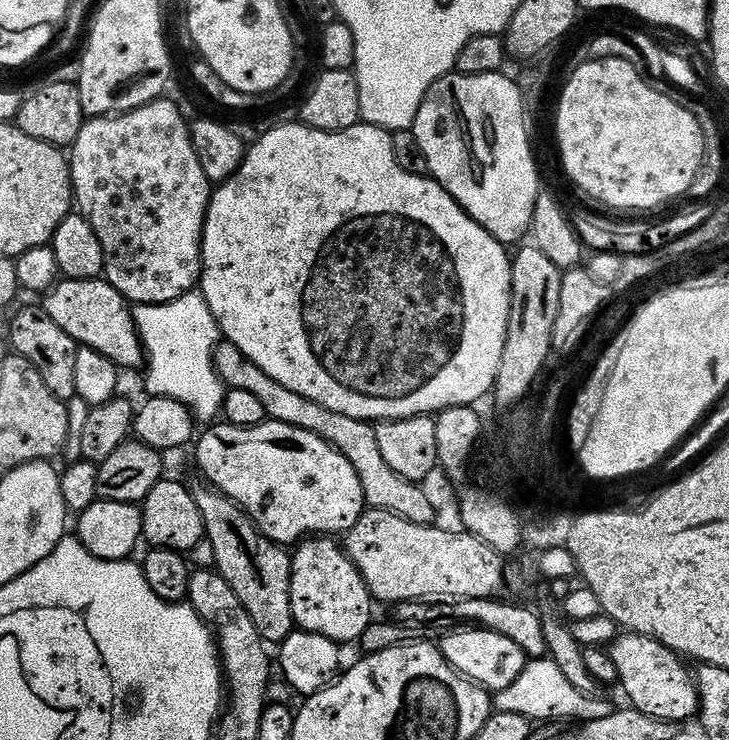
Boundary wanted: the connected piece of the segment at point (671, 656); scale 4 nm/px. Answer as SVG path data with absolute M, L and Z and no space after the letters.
M621 631L606 651L616 667L618 688L628 695L627 703L642 714L650 714L650 718L662 718L673 722L688 720L700 711L699 694L693 673L687 668L685 661L677 653L652 636L644 636L641 632Z

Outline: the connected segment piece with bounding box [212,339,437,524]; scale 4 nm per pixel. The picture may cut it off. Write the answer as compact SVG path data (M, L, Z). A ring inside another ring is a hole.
M221 339L217 343L212 352L212 365L225 386L256 395L258 402L262 402L267 419L286 422L286 426L298 426L322 438L331 448L336 448L338 454L342 454L342 458L346 458L350 466L354 466L354 474L358 474L358 486L362 486L367 507L381 508L419 524L431 524L437 519L436 512L432 509L431 498L420 489L423 487L419 483L402 478L402 474L386 466L381 452L378 451L375 427L369 421L350 418L350 414L326 410L326 406L318 406L318 402L302 398L302 394L282 386L282 382L274 382L274 378L266 374L266 370L254 366L254 362L250 362L250 358L246 358L246 354L242 354L242 350L238 350L238 346L234 346L228 340Z

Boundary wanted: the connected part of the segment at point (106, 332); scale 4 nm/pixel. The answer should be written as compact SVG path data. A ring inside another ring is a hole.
M103 278L95 280L57 279L51 289L42 296L42 307L57 326L62 326L66 334L77 345L98 350L110 358L121 369L136 368L145 363L146 353L140 343L140 334L132 317L132 308L126 303L124 295Z

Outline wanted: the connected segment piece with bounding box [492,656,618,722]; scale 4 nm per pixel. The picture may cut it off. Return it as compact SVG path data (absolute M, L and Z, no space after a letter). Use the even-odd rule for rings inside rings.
M543 656L527 659L518 677L502 691L493 693L492 704L495 711L511 710L537 721L572 718L576 720L574 722L583 722L606 718L607 715L616 712L618 707L616 702L599 696L576 690L553 660Z

